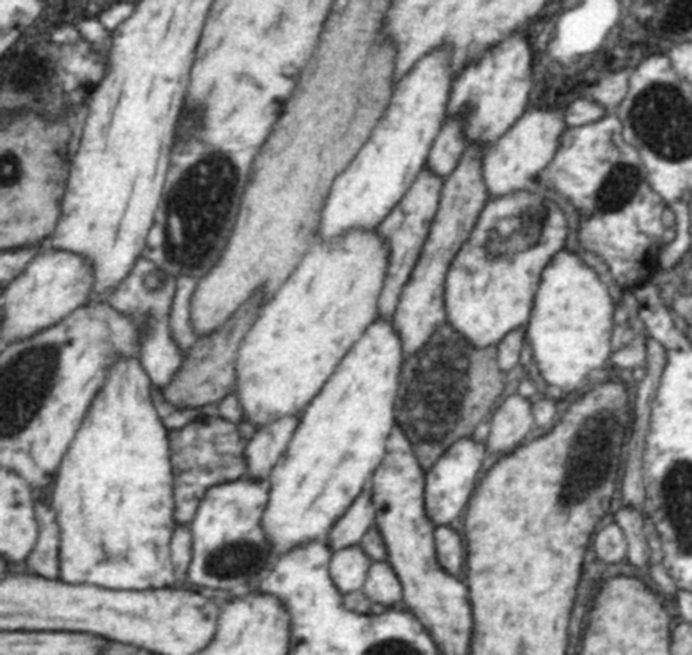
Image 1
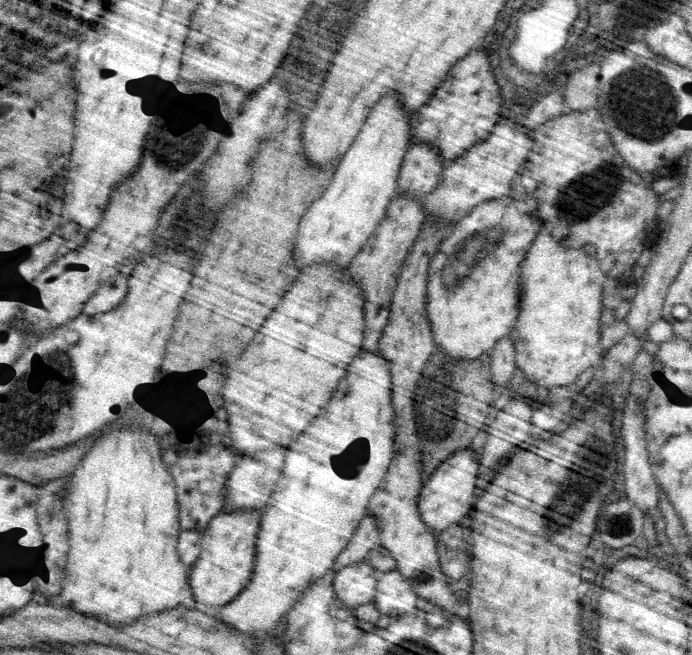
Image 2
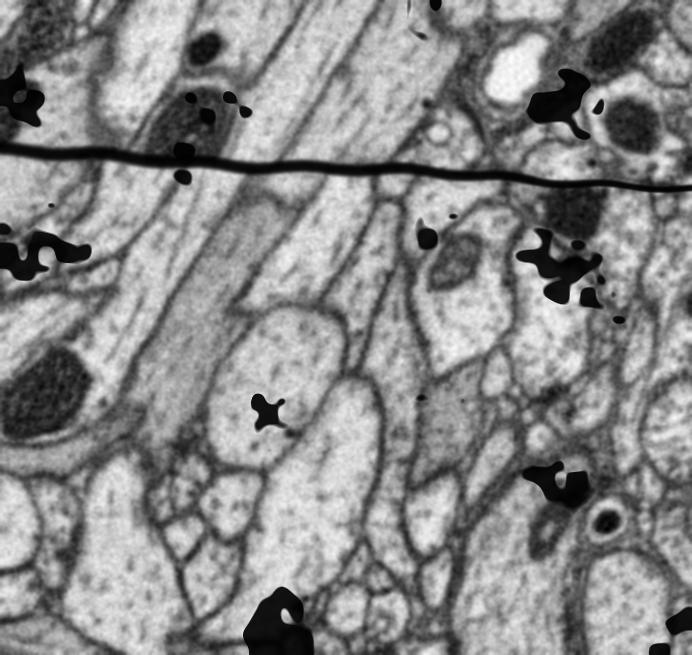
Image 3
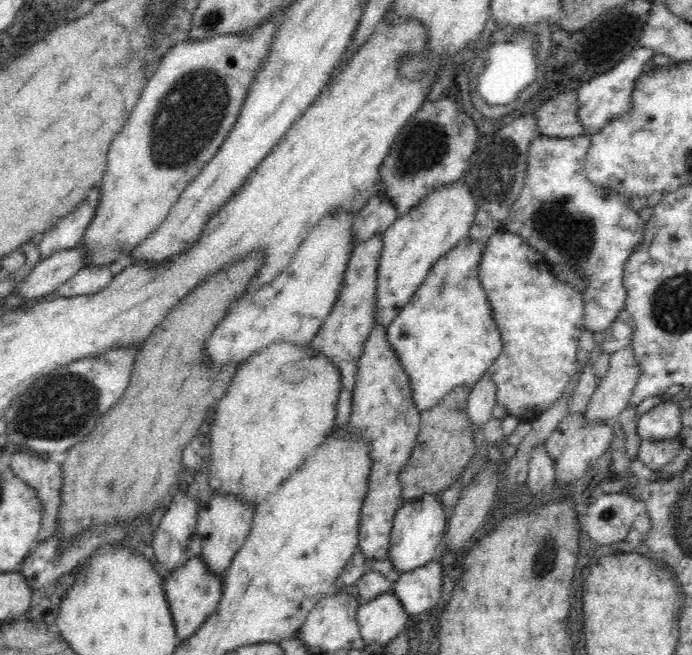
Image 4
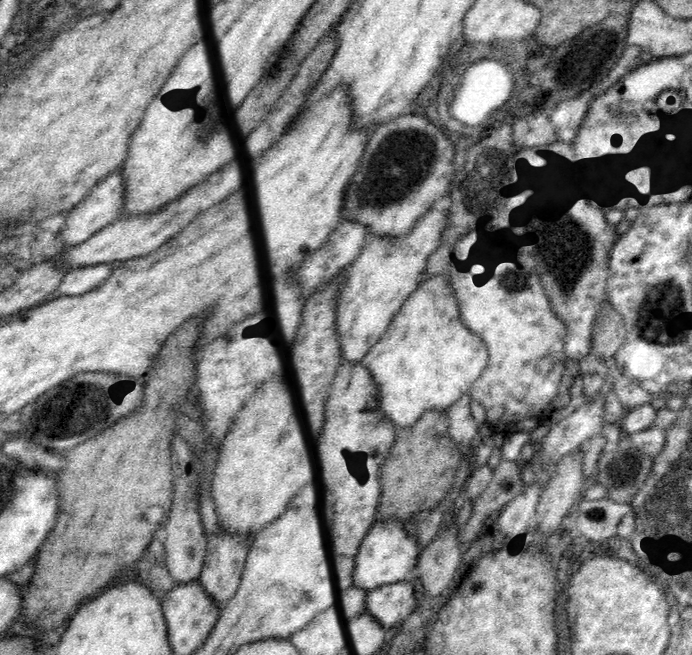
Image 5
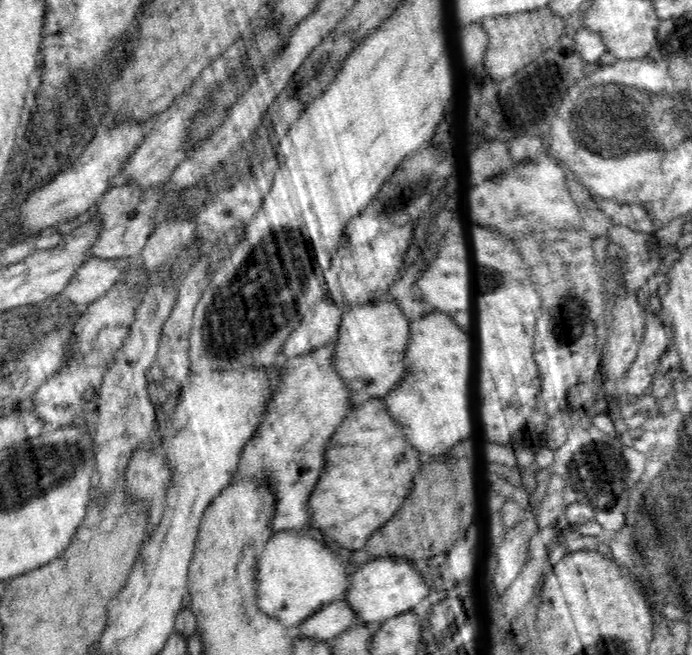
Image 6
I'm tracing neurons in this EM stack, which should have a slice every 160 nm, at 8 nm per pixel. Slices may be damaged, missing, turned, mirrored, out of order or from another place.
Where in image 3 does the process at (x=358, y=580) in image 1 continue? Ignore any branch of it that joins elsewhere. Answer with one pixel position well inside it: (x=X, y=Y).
(x=347, y=614)

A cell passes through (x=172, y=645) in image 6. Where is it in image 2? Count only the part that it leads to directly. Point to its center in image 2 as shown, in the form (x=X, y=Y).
(x=227, y=560)

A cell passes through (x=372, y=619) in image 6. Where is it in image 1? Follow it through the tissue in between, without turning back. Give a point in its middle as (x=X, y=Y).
(x=448, y=486)

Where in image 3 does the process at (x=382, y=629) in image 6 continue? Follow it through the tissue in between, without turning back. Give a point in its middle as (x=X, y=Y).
(x=434, y=579)

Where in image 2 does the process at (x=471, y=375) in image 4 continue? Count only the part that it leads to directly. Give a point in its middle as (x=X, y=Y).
(x=473, y=284)

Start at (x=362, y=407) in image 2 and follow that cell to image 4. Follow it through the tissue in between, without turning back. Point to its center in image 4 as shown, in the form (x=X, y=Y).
(x=301, y=538)

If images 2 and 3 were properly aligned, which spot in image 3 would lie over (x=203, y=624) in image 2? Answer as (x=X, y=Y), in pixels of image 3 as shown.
(x=209, y=623)

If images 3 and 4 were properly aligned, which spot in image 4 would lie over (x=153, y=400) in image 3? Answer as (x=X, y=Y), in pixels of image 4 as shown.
(x=161, y=405)

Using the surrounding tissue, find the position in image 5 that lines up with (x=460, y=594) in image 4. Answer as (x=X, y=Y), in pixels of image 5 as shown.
(x=448, y=596)

